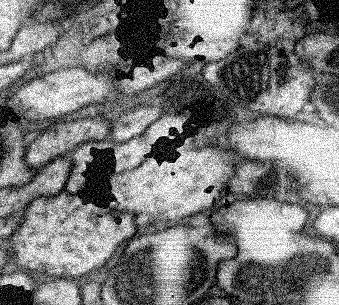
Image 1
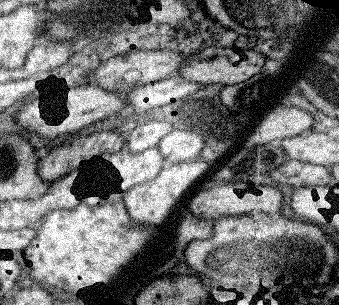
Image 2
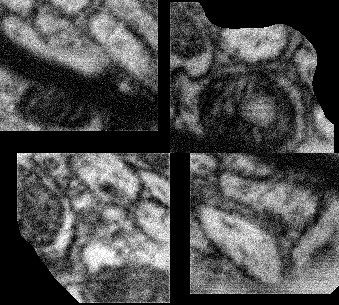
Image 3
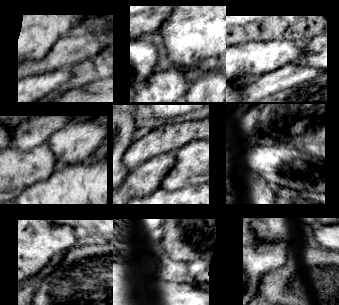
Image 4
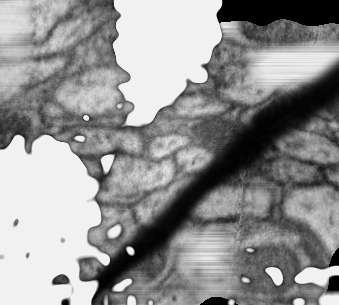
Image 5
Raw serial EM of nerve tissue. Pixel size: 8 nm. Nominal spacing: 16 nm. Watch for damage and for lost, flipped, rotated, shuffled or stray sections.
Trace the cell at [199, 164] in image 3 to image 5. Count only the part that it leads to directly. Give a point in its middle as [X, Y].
[158, 149]

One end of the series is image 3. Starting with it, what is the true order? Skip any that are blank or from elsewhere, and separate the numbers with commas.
3, 2, 1, 4, 5

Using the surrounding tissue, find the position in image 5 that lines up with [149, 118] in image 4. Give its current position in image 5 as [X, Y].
[58, 118]

